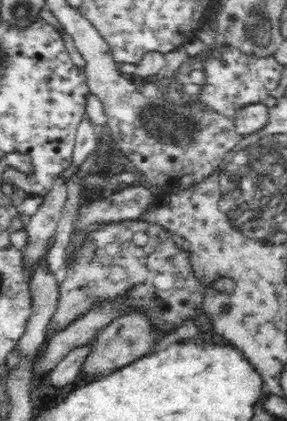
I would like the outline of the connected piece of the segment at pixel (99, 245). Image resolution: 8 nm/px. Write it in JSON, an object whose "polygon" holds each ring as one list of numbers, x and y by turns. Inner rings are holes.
{"polygon":[[138,220,106,222,104,227,91,228,82,245,64,265,65,278,58,283,58,305,50,317,52,329,66,329,74,320,87,314,104,302,122,300,124,307,118,316,142,312,150,317,154,332,162,337,172,333,186,320,192,320,202,332,214,334,209,317,202,314,203,287,194,271,184,247,174,243,170,230,156,224],[134,233,146,233,148,243,137,247,132,242],[104,269,108,271,104,277]]}

